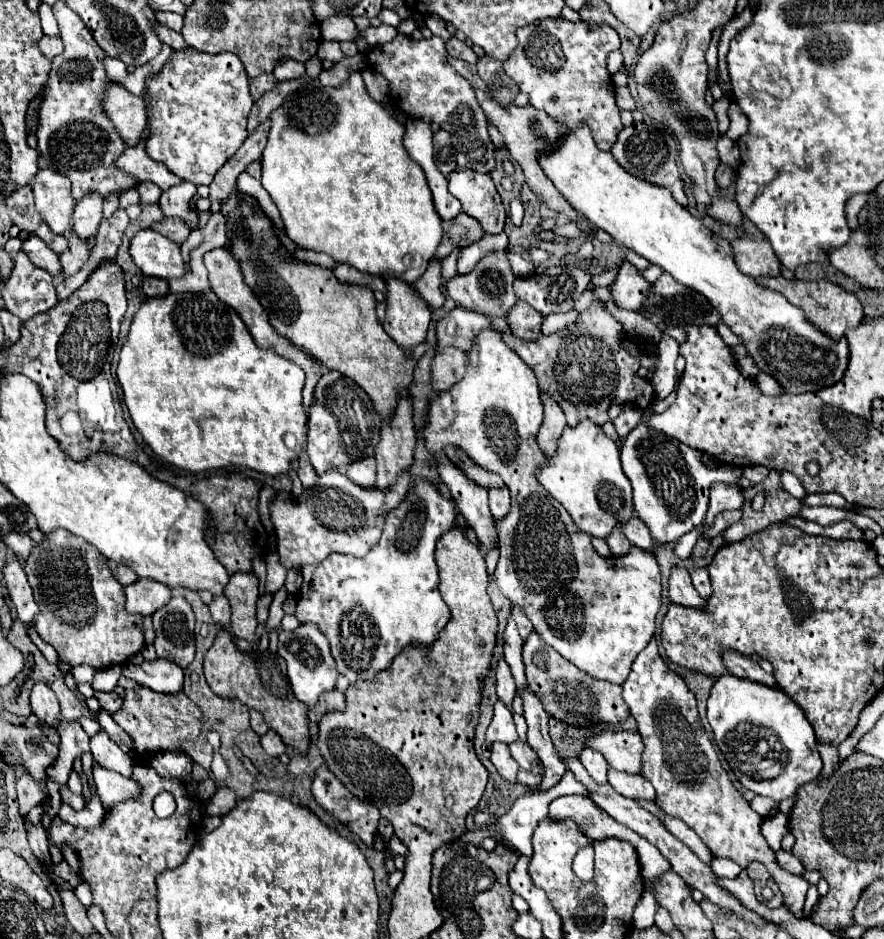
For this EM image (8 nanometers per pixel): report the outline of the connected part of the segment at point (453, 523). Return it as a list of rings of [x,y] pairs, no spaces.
[[[414,479],[398,507],[386,513],[382,537],[368,555],[356,559],[332,553],[318,565],[302,567],[304,583],[294,615],[300,623],[312,623],[326,635],[336,669],[350,683],[374,679],[406,645],[428,647],[444,629],[450,611],[438,591],[434,549],[436,541],[454,527],[480,547],[476,531],[460,521],[454,499],[444,497],[430,479]]]

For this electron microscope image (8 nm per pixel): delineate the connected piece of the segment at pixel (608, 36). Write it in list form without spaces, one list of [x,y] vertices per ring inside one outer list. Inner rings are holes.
[[[560,17],[520,27],[520,31],[516,31],[516,37],[518,37],[518,47],[504,61],[504,71],[520,87],[520,91],[530,97],[530,105],[546,111],[550,117],[566,123],[568,127],[580,127],[584,123],[586,127],[590,127],[596,145],[602,151],[610,151],[612,143],[616,143],[616,135],[624,129],[620,121],[620,109],[614,99],[614,83],[606,69],[608,53],[620,47],[618,33],[608,25],[596,25],[586,21],[572,23]]]

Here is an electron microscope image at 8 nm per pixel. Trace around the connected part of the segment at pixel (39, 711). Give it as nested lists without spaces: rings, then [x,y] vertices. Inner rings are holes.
[[[38,683],[38,685],[32,689],[30,705],[32,705],[32,713],[34,713],[40,721],[44,721],[46,725],[54,727],[56,719],[60,717],[60,707],[58,707],[58,699],[56,699],[54,691],[50,689],[50,685]]]

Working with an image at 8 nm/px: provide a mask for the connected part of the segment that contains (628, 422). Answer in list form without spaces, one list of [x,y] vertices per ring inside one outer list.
[[[624,405],[622,407],[622,413],[614,419],[614,425],[616,425],[616,431],[618,435],[628,435],[628,431],[632,427],[636,427],[636,423],[642,419],[642,409],[638,407],[632,407],[632,405]]]

